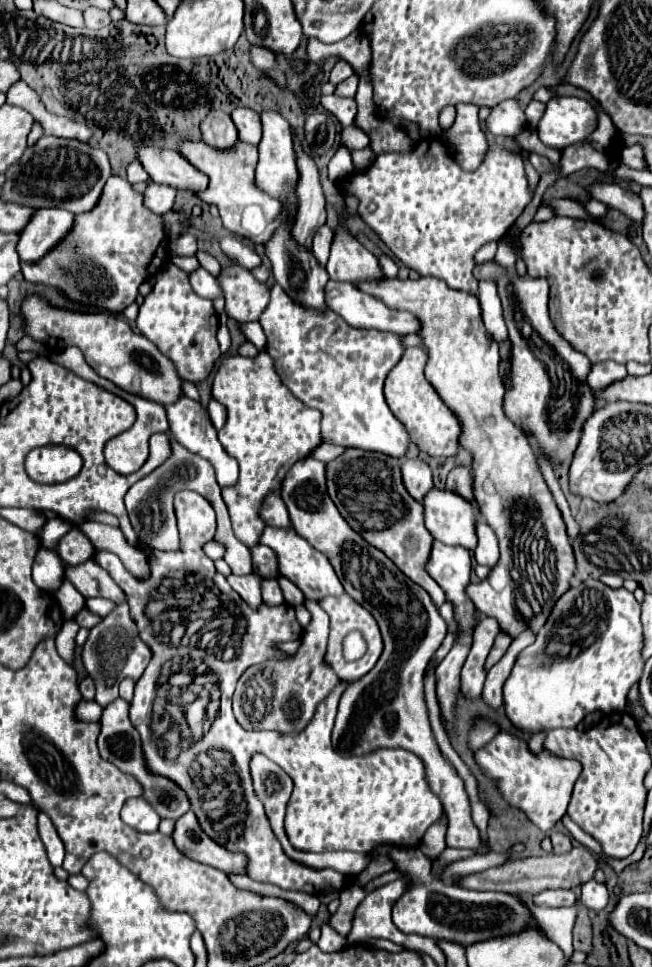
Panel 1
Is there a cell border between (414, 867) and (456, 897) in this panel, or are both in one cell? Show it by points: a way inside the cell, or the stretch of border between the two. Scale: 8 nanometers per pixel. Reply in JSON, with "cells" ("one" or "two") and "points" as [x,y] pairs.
{"cells":"one","points":[[440,889]]}

